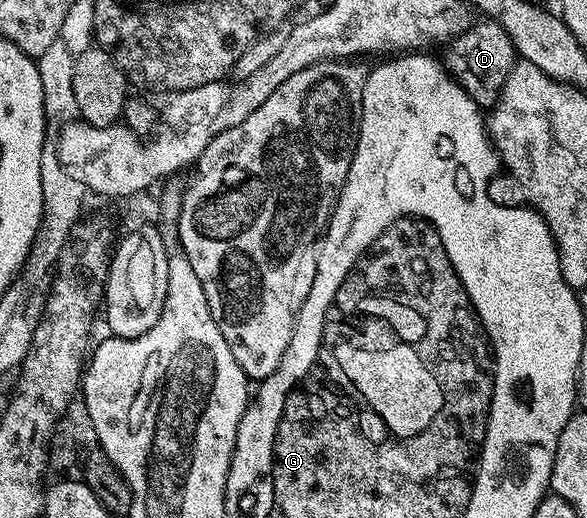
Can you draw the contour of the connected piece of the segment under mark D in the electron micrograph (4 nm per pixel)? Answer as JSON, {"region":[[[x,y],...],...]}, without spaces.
{"region":[[[475,21],[465,33],[455,36],[446,44],[447,52],[441,55],[441,62],[447,71],[473,97],[473,101],[481,109],[494,107],[503,91],[509,73],[515,68],[517,56],[515,46],[505,33],[505,29],[494,21]]]}

